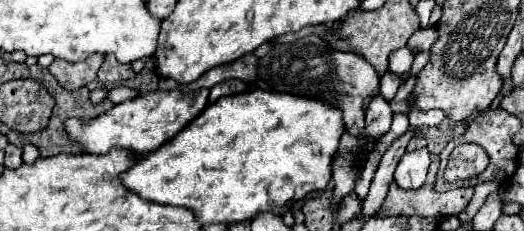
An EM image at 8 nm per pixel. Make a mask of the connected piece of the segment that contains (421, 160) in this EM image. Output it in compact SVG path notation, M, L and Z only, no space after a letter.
M418 149L414 153L406 151L394 171L396 185L402 189L420 189L426 181L428 165L430 165L428 149Z

